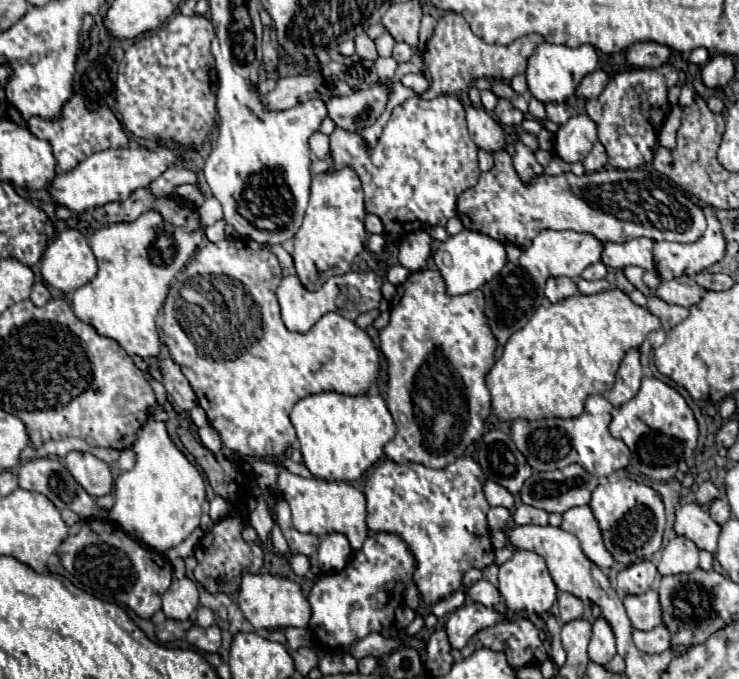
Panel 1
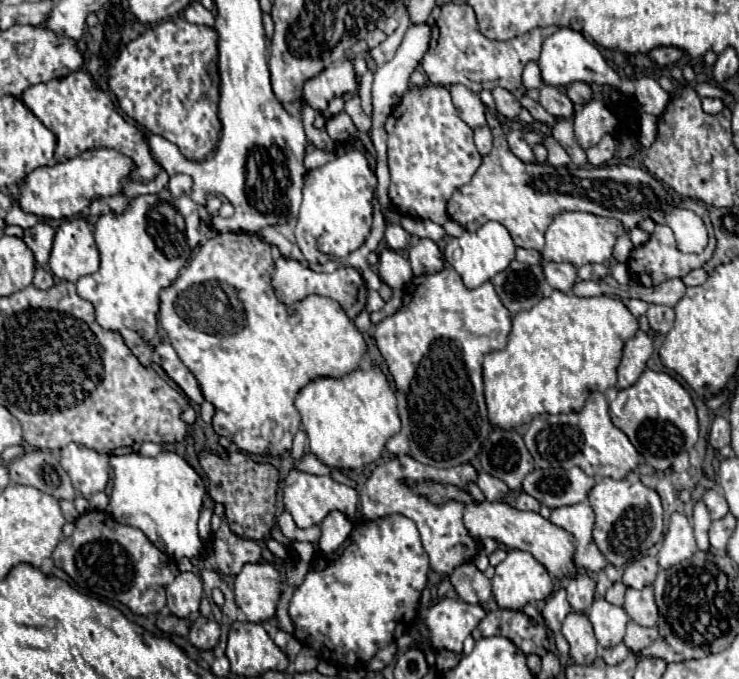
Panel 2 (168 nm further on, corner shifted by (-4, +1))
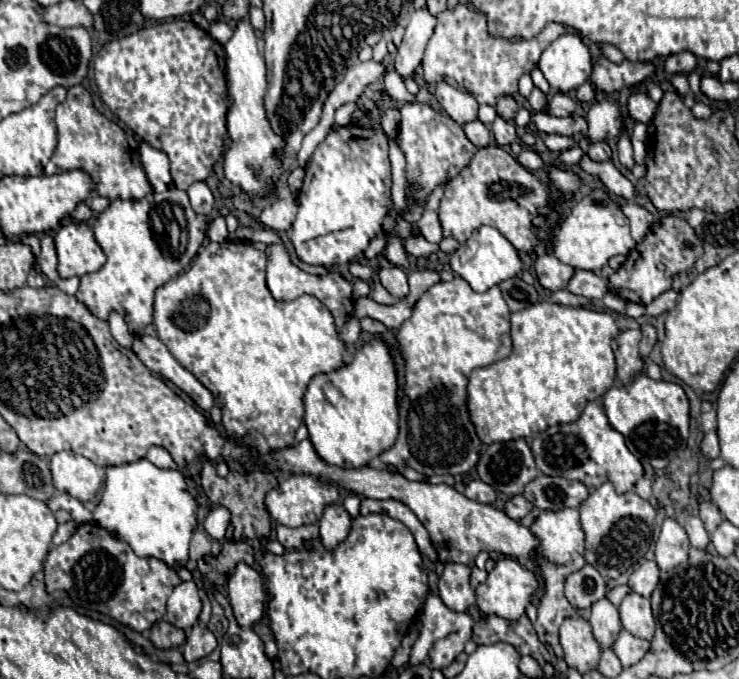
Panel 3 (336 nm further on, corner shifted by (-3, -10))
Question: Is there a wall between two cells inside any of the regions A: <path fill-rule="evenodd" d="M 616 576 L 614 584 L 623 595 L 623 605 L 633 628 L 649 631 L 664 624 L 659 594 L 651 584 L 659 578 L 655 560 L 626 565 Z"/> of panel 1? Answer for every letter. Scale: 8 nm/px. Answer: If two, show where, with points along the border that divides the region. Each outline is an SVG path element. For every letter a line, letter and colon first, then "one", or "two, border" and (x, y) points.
A: two, border (653, 587), (646, 589), (640, 594), (625, 594), (623, 596)

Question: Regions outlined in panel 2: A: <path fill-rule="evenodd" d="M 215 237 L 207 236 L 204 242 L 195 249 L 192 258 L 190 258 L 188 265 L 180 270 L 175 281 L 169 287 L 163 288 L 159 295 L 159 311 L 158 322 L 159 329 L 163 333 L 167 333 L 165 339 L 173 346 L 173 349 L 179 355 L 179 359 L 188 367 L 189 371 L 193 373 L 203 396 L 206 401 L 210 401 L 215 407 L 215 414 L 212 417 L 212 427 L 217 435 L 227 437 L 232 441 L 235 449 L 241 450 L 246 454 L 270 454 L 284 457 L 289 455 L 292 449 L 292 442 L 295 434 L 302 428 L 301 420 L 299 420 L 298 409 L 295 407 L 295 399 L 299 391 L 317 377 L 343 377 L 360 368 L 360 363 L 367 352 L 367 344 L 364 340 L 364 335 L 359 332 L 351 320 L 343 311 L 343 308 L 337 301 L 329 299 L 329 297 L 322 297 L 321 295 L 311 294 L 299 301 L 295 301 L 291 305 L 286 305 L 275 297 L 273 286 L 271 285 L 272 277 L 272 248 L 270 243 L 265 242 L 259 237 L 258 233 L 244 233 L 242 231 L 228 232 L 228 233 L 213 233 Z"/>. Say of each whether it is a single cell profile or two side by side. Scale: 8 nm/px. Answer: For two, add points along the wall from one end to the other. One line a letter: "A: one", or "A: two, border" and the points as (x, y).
A: one

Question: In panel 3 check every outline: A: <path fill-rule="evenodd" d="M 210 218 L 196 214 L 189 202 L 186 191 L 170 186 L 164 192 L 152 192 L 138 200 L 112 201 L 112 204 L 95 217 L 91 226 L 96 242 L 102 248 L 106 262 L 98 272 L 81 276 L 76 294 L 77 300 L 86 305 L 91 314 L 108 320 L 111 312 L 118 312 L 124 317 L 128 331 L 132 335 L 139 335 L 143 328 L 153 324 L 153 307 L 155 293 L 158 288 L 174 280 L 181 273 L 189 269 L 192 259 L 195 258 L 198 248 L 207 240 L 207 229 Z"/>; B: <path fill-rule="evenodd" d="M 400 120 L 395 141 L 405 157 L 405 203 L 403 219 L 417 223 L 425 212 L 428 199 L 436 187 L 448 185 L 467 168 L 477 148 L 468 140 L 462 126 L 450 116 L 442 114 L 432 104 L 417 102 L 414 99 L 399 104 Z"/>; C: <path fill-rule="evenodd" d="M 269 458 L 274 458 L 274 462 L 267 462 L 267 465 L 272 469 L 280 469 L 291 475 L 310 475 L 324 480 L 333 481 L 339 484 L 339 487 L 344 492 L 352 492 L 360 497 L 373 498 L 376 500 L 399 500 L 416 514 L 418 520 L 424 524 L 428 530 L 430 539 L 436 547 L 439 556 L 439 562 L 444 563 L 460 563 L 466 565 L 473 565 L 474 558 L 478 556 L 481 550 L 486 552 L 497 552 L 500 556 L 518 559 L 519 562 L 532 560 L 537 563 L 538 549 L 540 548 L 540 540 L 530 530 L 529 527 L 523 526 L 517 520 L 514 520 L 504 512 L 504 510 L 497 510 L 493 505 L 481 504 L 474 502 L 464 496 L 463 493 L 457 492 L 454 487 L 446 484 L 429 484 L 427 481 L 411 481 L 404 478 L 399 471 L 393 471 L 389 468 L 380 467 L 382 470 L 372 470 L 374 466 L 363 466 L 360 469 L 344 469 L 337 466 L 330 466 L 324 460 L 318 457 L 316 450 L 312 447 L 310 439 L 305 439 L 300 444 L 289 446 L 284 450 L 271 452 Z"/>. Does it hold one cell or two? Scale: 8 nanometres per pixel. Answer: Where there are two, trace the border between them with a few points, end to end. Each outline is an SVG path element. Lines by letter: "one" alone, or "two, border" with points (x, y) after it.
A: one
B: one
C: one

